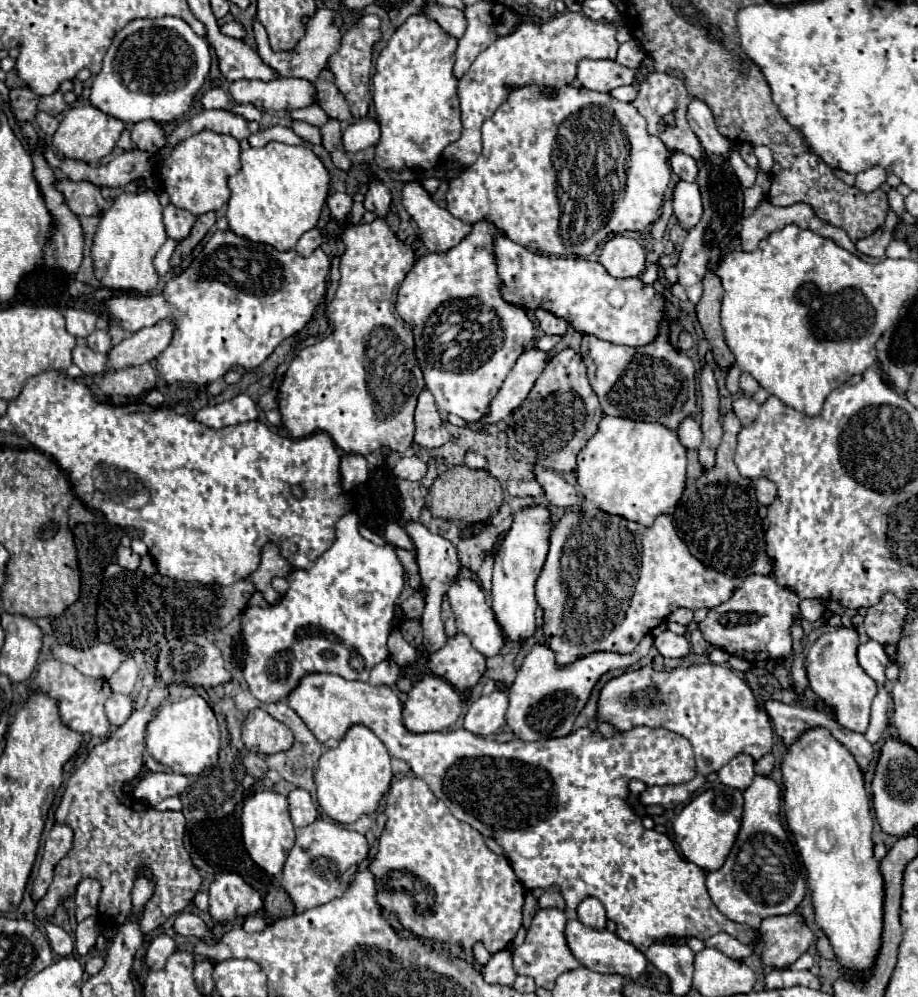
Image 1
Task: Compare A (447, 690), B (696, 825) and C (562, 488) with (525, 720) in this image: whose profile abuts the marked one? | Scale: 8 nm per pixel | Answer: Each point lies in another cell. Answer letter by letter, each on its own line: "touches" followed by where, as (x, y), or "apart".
A: apart
B: apart
C: apart

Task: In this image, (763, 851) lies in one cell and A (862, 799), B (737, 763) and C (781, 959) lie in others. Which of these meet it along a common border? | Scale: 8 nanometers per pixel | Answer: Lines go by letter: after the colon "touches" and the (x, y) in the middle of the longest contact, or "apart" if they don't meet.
A: touches (801, 864)
B: touches (750, 782)
C: touches (775, 915)

